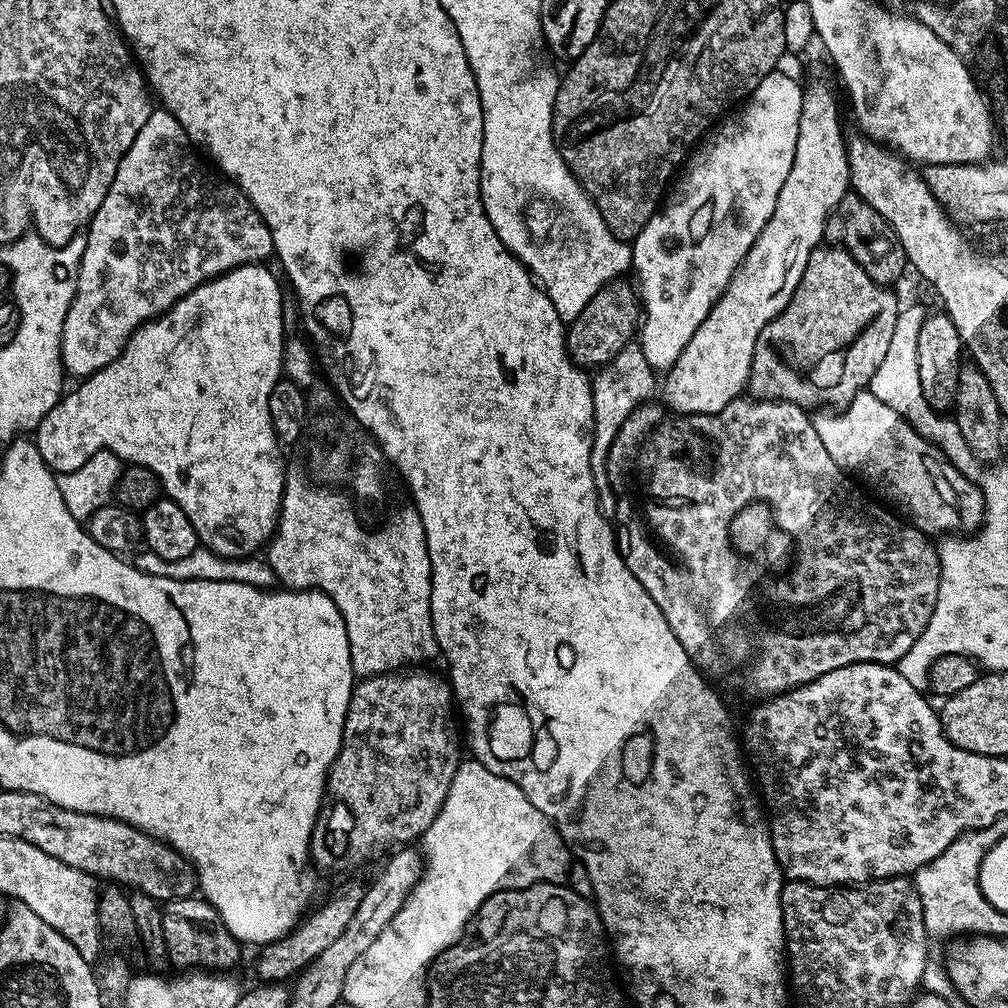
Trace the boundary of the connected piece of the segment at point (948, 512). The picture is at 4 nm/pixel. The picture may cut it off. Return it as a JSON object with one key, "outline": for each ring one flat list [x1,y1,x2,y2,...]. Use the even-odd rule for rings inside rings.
{"outline":[[871,390,858,393,843,410,817,411,812,416,812,425,814,430,818,430,822,446,826,446,830,458,834,458,836,465,857,481,860,479,862,483,868,484,869,493,877,492,888,506,907,517,912,527,918,531,925,534,933,534,932,532,972,534,983,525,984,493,969,477,962,475,945,458,944,453,920,434,906,417,899,416,890,406,886,406,886,402,878,402,878,398]]}

